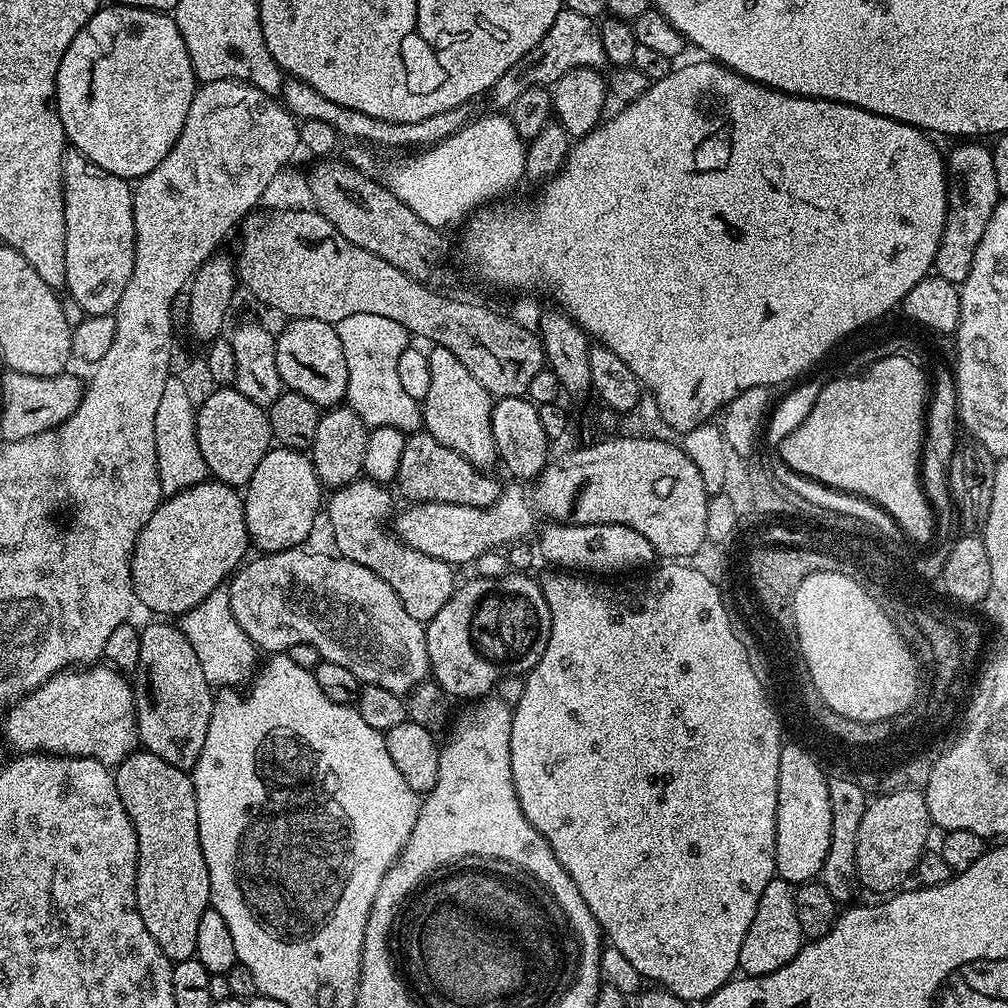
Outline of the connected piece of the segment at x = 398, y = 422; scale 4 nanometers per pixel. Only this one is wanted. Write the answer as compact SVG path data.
M354 314L350 318L342 318L342 322L336 324L336 333L338 338L342 338L342 354L346 354L347 407L353 408L369 429L390 426L402 430L405 434L417 431L422 424L421 405L414 398L410 398L410 394L406 394L406 389L398 378L398 358L402 355L402 350L410 346L410 333L398 322L382 318L382 314Z

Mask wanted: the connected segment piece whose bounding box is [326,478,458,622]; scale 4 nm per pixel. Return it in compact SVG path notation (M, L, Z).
M361 478L346 486L335 489L326 500L326 516L332 527L332 540L336 543L335 551L350 562L358 562L358 566L366 566L366 570L374 570L394 594L398 594L402 606L414 618L422 622L430 621L442 606L451 598L458 587L458 580L452 577L453 565L442 562L438 558L430 558L430 554L422 554L422 550L414 550L400 541L389 524L394 516L392 496L389 489L373 480Z

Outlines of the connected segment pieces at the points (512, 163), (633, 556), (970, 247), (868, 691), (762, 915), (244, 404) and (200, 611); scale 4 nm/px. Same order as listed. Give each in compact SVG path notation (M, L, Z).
M506 114L494 115L498 116L478 116L440 144L433 144L417 154L409 155L412 156L409 160L394 165L386 177L388 189L406 206L410 206L410 210L414 210L422 222L441 230L447 229L447 224L463 225L473 212L489 202L499 201L503 192L510 191L520 179L525 179L527 154L526 141L520 137L518 130L514 130L512 119Z
M550 522L540 534L538 552L553 567L578 574L618 574L651 565L656 558L650 542L636 530L614 523L573 524Z
M960 142L952 153L946 156L948 174L948 213L942 230L942 242L938 246L935 275L946 278L946 282L957 286L964 283L970 274L974 254L986 234L986 222L990 222L992 211L1002 199L998 186L998 175L995 174L993 153L984 149L980 142Z
M812 576L798 589L794 618L800 625L804 653L833 708L866 724L907 713L918 700L912 660L872 600L843 576Z
M773 878L766 890L762 890L762 898L758 898L758 910L754 910L754 922L750 922L746 938L742 938L739 971L746 976L774 974L774 970L782 970L786 962L794 959L805 943L806 937L802 934L802 926L798 926L793 885L782 879Z
M216 386L212 390L204 401L199 401L196 410L198 450L202 450L202 458L206 458L206 466L215 479L240 490L254 478L258 462L273 447L272 427L267 411L250 402L236 387Z
M223 587L215 588L198 606L179 617L178 627L186 634L186 642L194 646L202 674L213 689L232 690L240 686L236 684L247 685L253 679L258 668L258 649L246 630L238 626L238 618L234 618L234 610L230 610L230 598Z

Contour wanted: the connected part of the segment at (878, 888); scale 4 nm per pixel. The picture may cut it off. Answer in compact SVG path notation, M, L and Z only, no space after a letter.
M906 788L878 796L877 800L875 797L869 803L866 814L862 814L862 826L858 830L856 869L865 889L868 887L872 892L888 894L899 889L903 885L900 883L915 873L920 857L929 847L930 821L923 791Z

